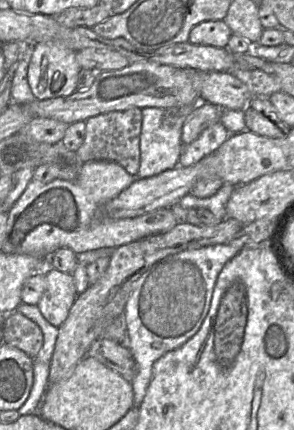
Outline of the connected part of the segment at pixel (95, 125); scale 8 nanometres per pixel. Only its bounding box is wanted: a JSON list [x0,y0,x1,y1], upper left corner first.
[76,108,142,175]

